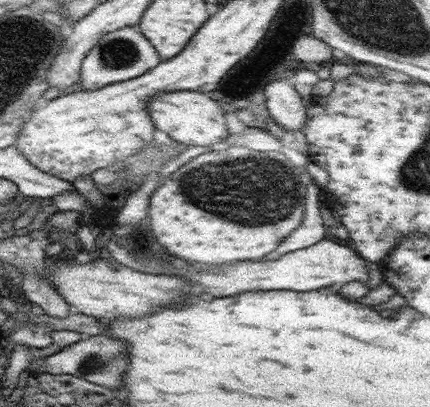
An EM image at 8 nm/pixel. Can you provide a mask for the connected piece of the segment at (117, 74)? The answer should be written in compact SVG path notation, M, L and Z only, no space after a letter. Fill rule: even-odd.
M138 25L123 27L107 32L89 51L81 66L80 81L77 88L94 90L139 77L159 65L161 56L153 44L143 35Z

